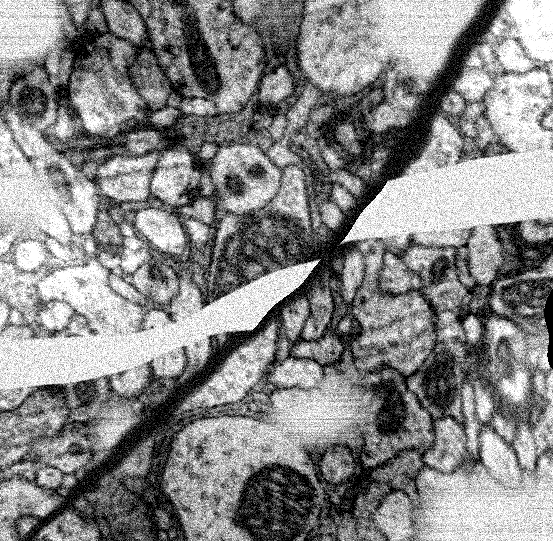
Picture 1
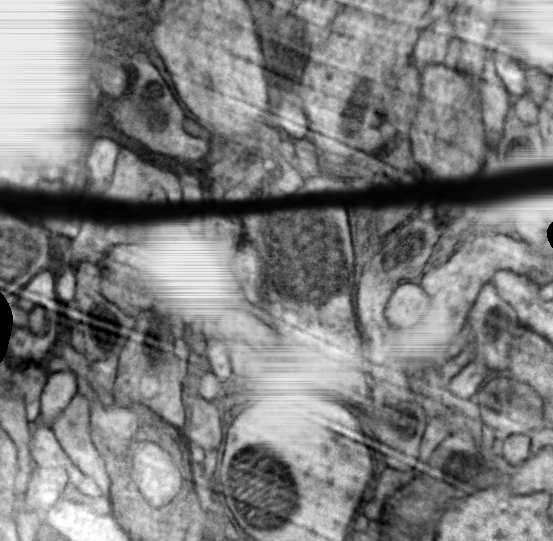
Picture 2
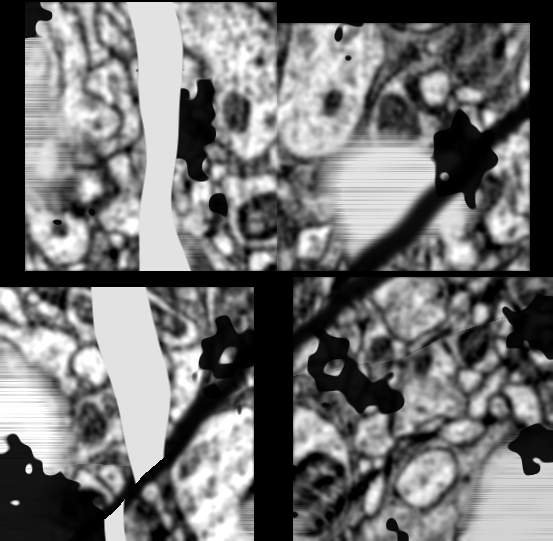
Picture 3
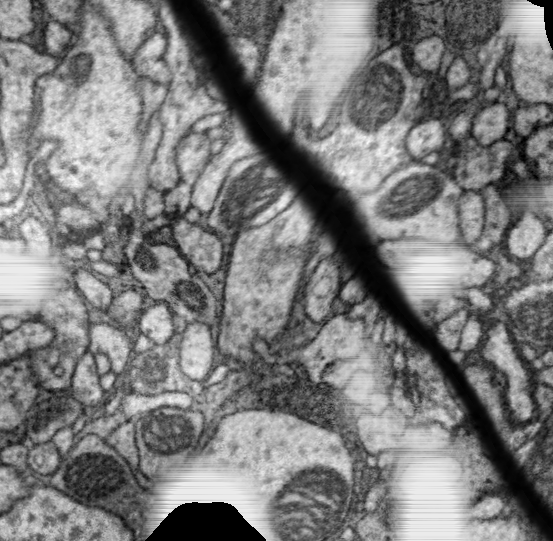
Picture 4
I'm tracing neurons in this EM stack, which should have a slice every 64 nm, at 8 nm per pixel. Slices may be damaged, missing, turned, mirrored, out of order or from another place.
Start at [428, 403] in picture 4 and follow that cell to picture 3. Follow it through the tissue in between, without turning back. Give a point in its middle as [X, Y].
[428, 393]

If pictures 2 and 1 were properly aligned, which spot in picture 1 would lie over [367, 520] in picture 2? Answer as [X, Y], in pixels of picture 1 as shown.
[168, 531]

